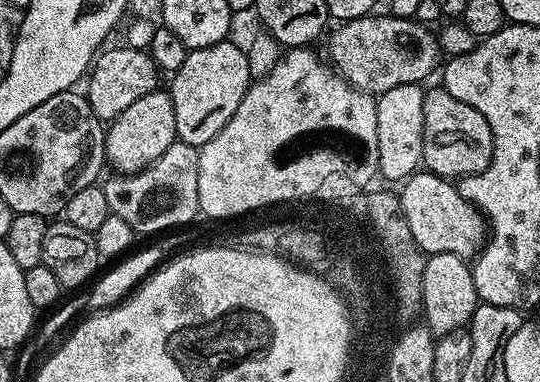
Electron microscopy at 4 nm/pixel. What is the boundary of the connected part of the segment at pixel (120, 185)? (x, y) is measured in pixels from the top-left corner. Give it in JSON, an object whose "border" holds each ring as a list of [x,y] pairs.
{"border":[[[175,141],[148,168],[137,170],[134,174],[123,172],[115,173],[115,178],[110,178],[107,182],[101,183],[104,197],[108,199],[108,208],[110,213],[120,216],[120,220],[126,223],[134,230],[135,235],[158,234],[161,230],[170,230],[173,226],[186,226],[194,217],[199,217],[198,193],[200,192],[200,168],[198,167],[199,147],[190,146],[187,142]]]}

